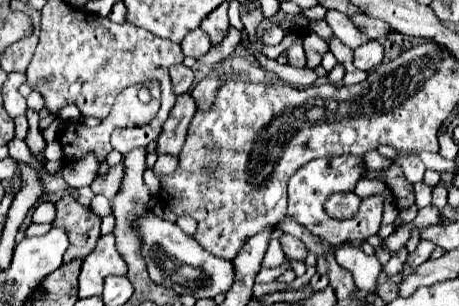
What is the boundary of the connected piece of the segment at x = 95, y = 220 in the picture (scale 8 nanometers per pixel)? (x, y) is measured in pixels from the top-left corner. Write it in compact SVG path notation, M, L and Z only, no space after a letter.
M69 193L61 197L57 203L57 217L53 221L55 227L65 227L69 237L69 247L65 251L65 261L85 259L99 241L99 225L101 217L91 209L79 205Z

